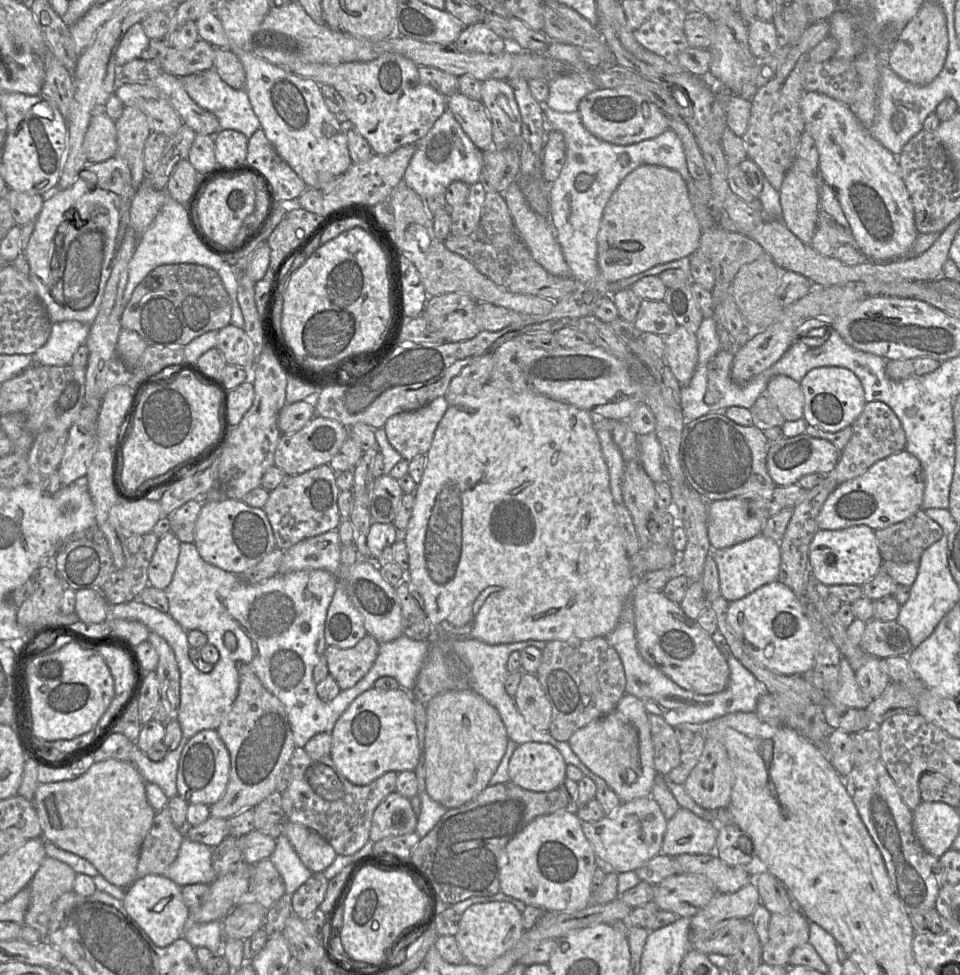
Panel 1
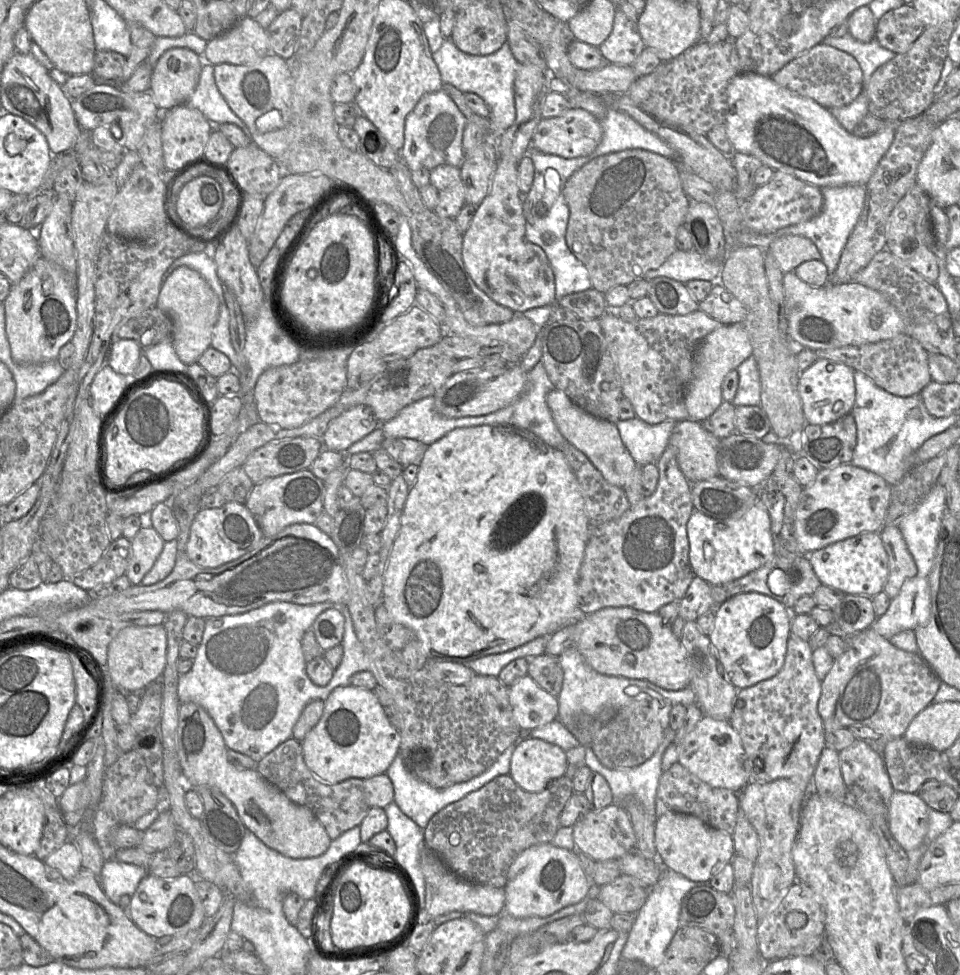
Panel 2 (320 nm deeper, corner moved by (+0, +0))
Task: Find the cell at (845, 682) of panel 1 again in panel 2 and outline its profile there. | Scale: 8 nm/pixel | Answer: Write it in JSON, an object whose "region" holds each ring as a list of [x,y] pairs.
{"region":[[[871,627],[854,635],[854,642],[834,663],[821,683],[818,713],[825,734],[853,725],[870,727],[884,739],[903,737],[912,720],[932,704],[941,680],[919,653],[893,646]]]}

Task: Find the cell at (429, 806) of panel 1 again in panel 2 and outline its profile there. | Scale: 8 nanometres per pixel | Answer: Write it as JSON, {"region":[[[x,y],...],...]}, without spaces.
{"region":[[[516,744],[509,746],[484,773],[469,781],[457,783],[444,789],[433,788],[409,772],[404,766],[402,755],[398,752],[386,772],[394,785],[394,803],[396,803],[401,811],[419,827],[425,829],[432,817],[446,806],[461,800],[471,792],[477,791],[494,778],[501,775],[508,775],[510,773],[511,757],[515,747]]]}

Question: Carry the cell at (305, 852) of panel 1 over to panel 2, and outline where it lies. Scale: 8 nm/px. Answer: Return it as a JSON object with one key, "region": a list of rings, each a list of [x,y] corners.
{"region":[[[193,702],[179,706],[177,726],[177,753],[189,787],[208,785],[217,788],[234,805],[245,827],[253,832],[266,846],[280,854],[294,858],[314,858],[324,854],[332,840],[315,814],[307,807],[290,800],[282,791],[268,783],[256,769],[239,770],[228,760],[228,748],[224,738],[207,711]]]}

